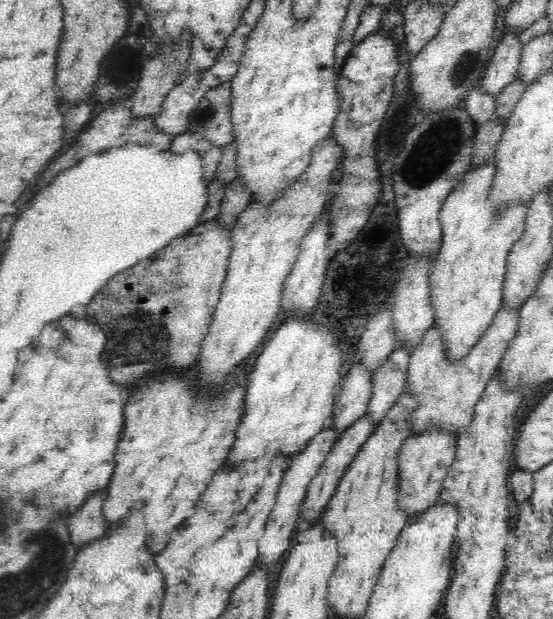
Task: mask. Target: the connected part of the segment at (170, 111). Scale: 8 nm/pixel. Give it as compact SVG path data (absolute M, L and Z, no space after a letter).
M198 73L194 77L186 78L184 82L180 82L176 88L170 90L163 101L162 112L154 118L154 125L160 131L175 138L187 131L191 113L209 92L209 89L201 84L202 78L203 73Z

